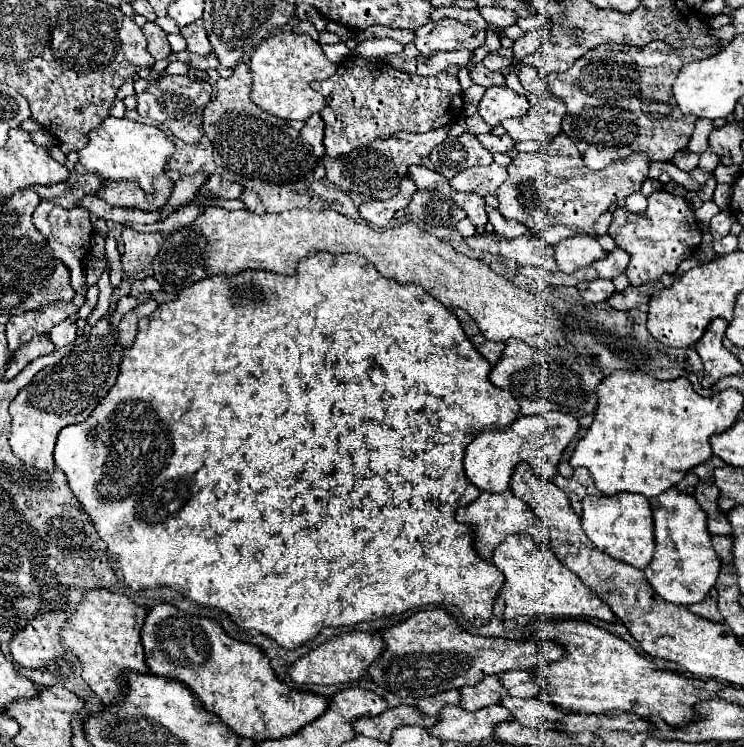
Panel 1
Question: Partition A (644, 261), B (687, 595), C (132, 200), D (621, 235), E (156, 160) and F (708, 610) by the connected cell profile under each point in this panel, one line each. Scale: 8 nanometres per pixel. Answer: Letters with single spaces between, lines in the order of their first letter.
A D
B
C
E
F

